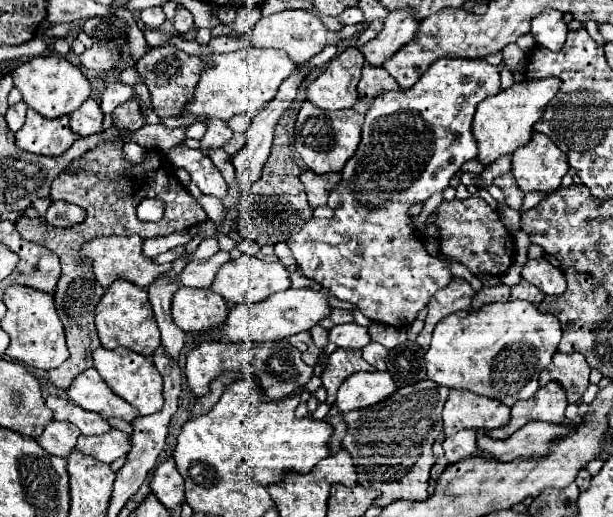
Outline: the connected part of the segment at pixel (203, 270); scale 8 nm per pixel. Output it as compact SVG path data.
M219 251L213 257L205 259L205 261L191 261L185 267L185 273L181 273L181 281L187 287L205 287L209 289L217 271L229 261L229 253L227 251Z

